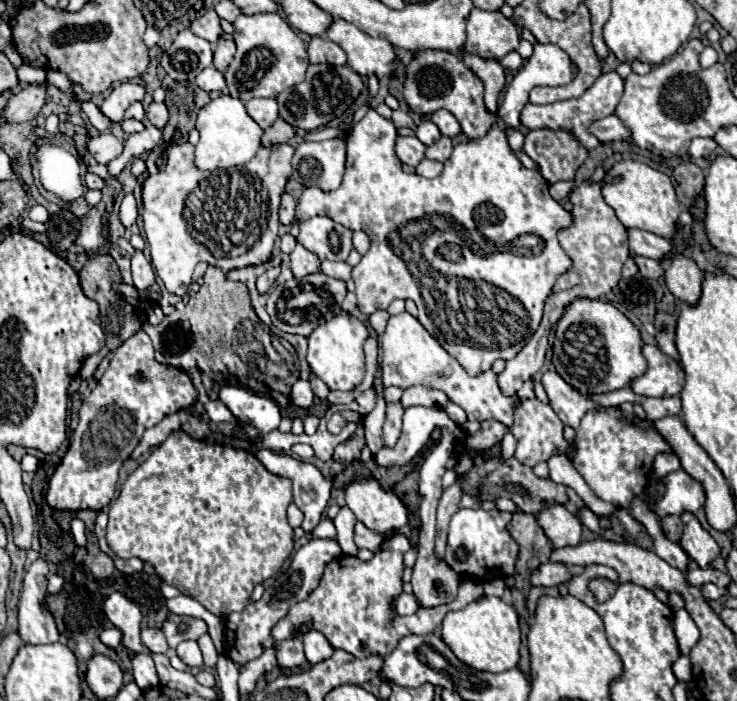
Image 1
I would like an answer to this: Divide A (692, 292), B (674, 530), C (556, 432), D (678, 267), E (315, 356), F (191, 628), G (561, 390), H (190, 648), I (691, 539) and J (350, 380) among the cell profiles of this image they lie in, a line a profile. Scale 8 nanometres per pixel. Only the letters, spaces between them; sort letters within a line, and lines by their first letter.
A D
B
C
E J
F
G
H
I

